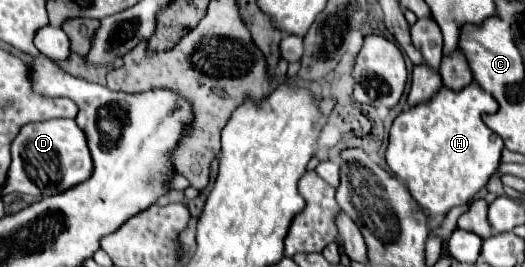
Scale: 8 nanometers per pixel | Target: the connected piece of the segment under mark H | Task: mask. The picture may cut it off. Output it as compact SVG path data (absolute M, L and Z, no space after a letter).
M471 82L461 92L441 88L429 104L409 108L395 118L385 152L387 166L405 180L411 198L429 218L447 216L451 208L469 204L497 172L503 140L481 120L483 112L495 110L491 94Z

